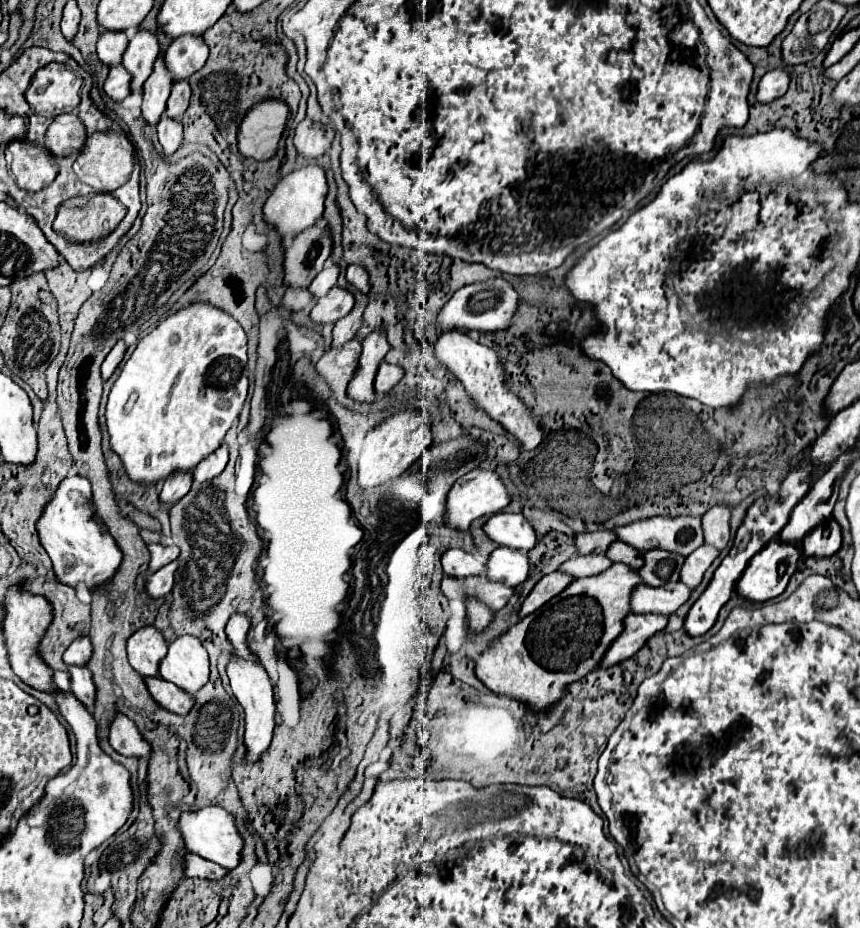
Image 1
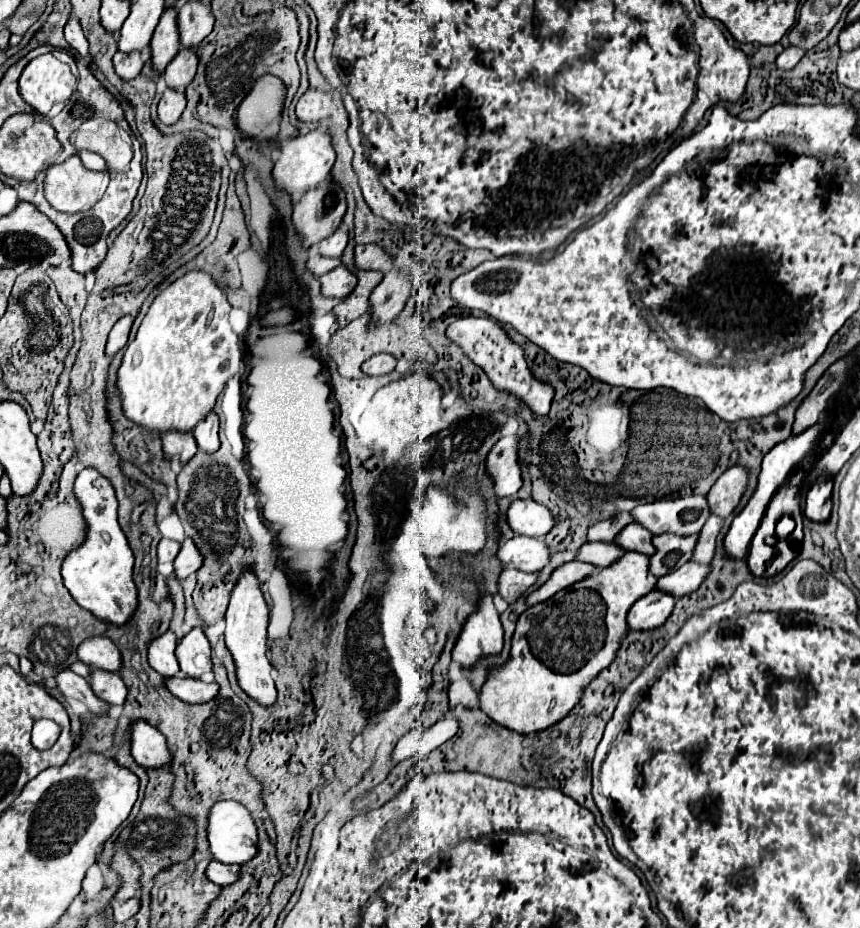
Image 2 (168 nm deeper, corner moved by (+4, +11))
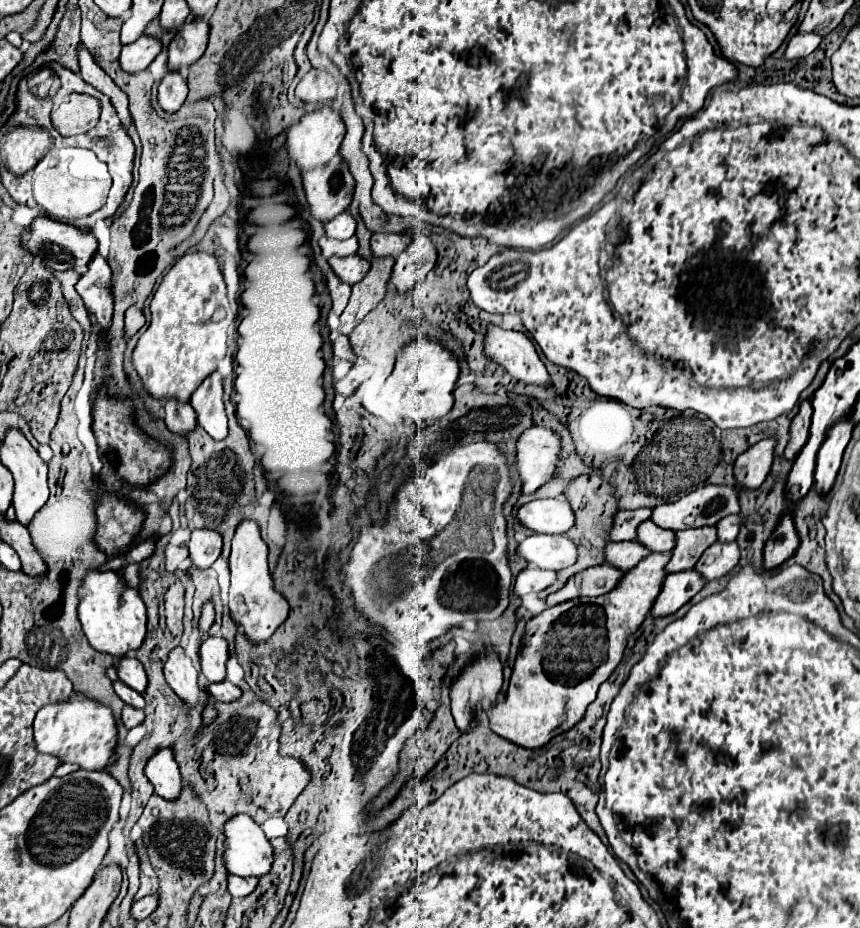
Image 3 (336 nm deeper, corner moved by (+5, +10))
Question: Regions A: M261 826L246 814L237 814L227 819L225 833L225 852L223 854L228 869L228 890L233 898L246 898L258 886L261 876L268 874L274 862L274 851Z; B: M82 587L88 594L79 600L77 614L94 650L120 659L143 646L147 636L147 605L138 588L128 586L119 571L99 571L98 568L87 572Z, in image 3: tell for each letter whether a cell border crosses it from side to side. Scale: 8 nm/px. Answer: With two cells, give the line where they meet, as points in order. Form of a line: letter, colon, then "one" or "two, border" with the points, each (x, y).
A: two, border (229, 874), (255, 876), (258, 879)
B: one

